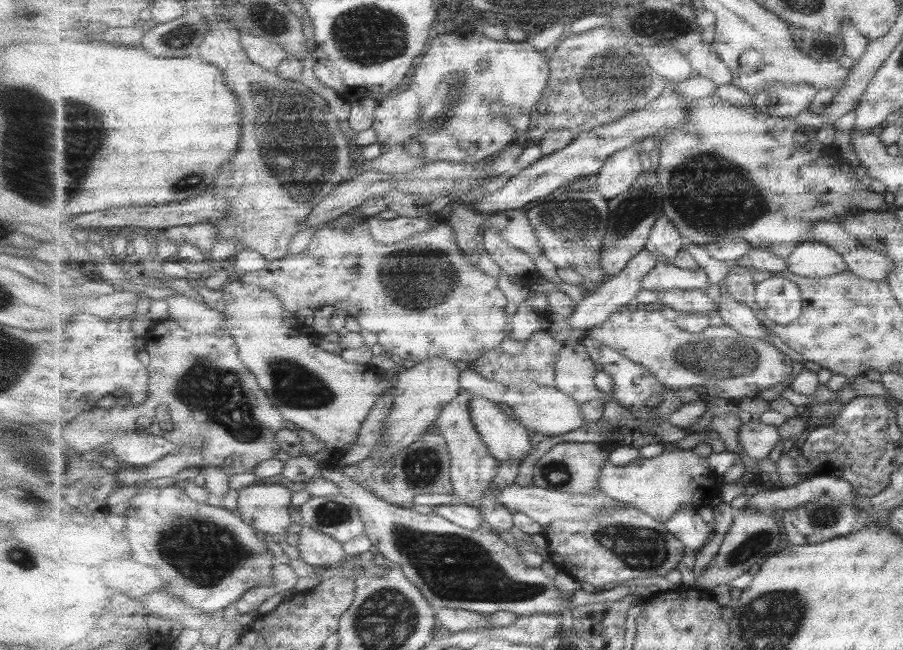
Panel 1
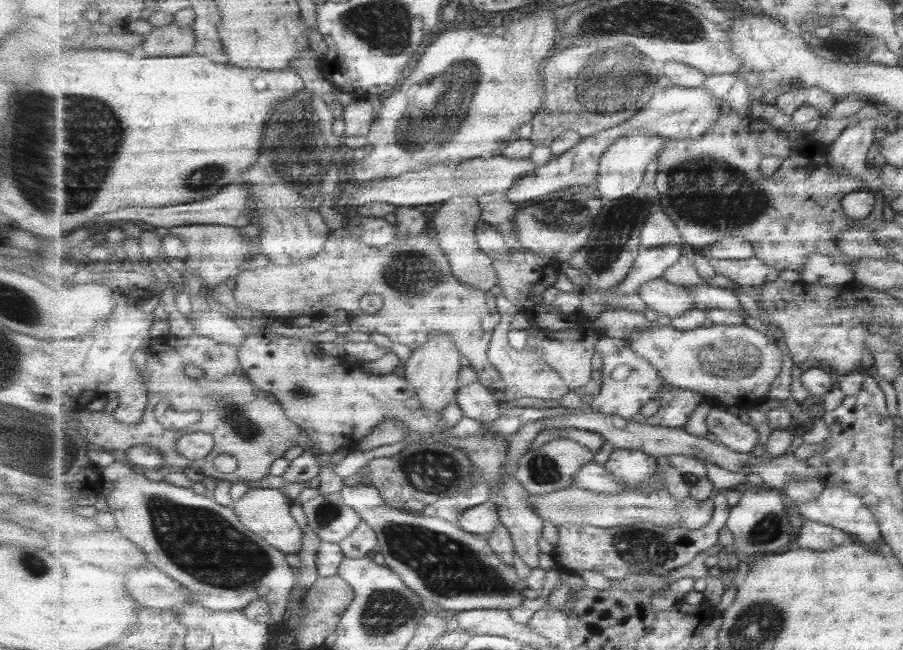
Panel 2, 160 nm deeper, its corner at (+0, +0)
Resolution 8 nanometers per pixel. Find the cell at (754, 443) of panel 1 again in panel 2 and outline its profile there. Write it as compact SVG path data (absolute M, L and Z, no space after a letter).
M714 408L708 414L708 430L715 434L718 442L740 453L750 453L759 440L759 434L752 425L739 420L735 412Z

